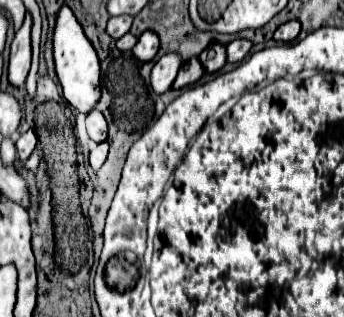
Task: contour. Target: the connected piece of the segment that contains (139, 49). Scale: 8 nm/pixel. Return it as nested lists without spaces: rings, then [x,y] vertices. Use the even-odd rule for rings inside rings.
[[[146,31],[146,33],[142,33],[142,35],[138,37],[138,43],[134,45],[132,53],[134,53],[136,59],[140,59],[140,61],[150,61],[150,59],[156,55],[158,45],[160,45],[158,35],[156,35],[154,31]]]

